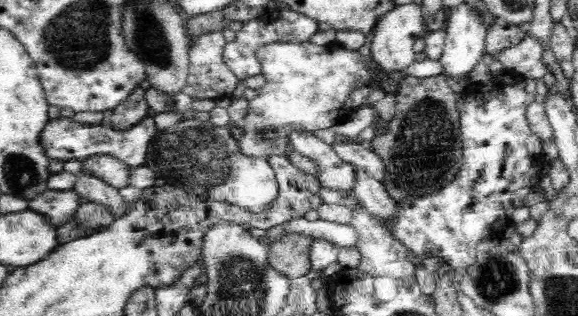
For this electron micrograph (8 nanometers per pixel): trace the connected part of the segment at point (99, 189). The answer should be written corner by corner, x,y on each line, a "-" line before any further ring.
86,171
77,174
77,180
73,188
80,196
80,203
110,206
110,213
112,213
114,219
122,217
126,213
129,203
125,201
119,190
108,185
102,179
86,173

